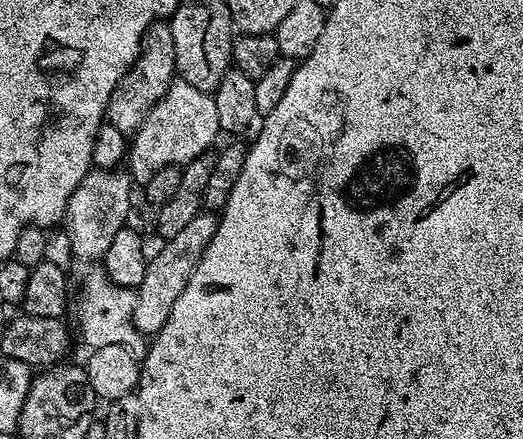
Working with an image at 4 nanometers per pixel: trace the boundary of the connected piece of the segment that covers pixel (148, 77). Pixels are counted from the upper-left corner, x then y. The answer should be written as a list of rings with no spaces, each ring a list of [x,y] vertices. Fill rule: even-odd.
[[[160,20],[147,29],[147,35],[143,38],[143,48],[139,51],[137,60],[117,84],[107,105],[106,121],[113,128],[117,128],[117,132],[128,136],[135,135],[141,128],[145,116],[149,116],[151,109],[163,99],[176,78],[173,32],[166,21]]]

